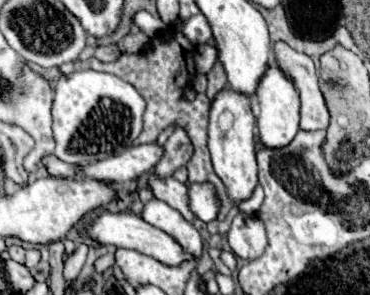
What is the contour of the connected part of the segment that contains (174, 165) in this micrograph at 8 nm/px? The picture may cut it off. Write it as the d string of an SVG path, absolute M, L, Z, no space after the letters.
M175 128L175 132L169 136L169 140L163 144L163 148L165 148L165 154L153 170L157 178L173 176L175 170L185 166L193 156L193 142L183 128Z

